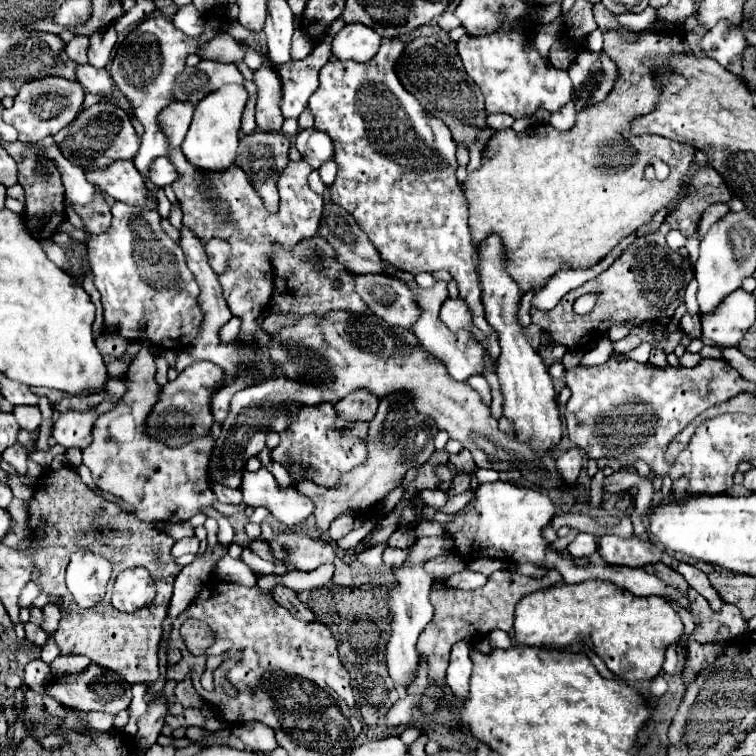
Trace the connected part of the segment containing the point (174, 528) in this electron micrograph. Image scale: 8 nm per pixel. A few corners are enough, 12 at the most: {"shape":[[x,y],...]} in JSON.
{"shape":[[189,521],[162,528],[174,541],[195,535]]}

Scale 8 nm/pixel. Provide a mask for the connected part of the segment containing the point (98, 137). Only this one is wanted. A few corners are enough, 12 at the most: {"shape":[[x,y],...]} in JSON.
{"shape":[[116,104],[82,110],[62,154],[84,172],[132,160],[140,148]]}

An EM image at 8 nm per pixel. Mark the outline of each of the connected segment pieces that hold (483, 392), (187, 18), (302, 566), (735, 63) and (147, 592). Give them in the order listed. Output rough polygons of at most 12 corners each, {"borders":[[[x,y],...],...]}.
{"borders":[[[472,376],[467,382],[490,407],[491,389],[483,376]],[[192,4],[182,6],[174,16],[174,26],[198,38],[206,18]],[[302,532],[274,536],[274,560],[302,572],[334,562],[336,548]],[[718,22],[700,40],[704,54],[742,72],[742,28]],[[146,568],[118,574],[112,605],[133,613],[152,602],[156,584]]]}

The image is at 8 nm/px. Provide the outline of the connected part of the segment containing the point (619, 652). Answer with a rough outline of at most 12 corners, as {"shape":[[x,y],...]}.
{"shape":[[612,582],[532,592],[514,638],[584,636],[624,680],[660,674],[684,624]]}

